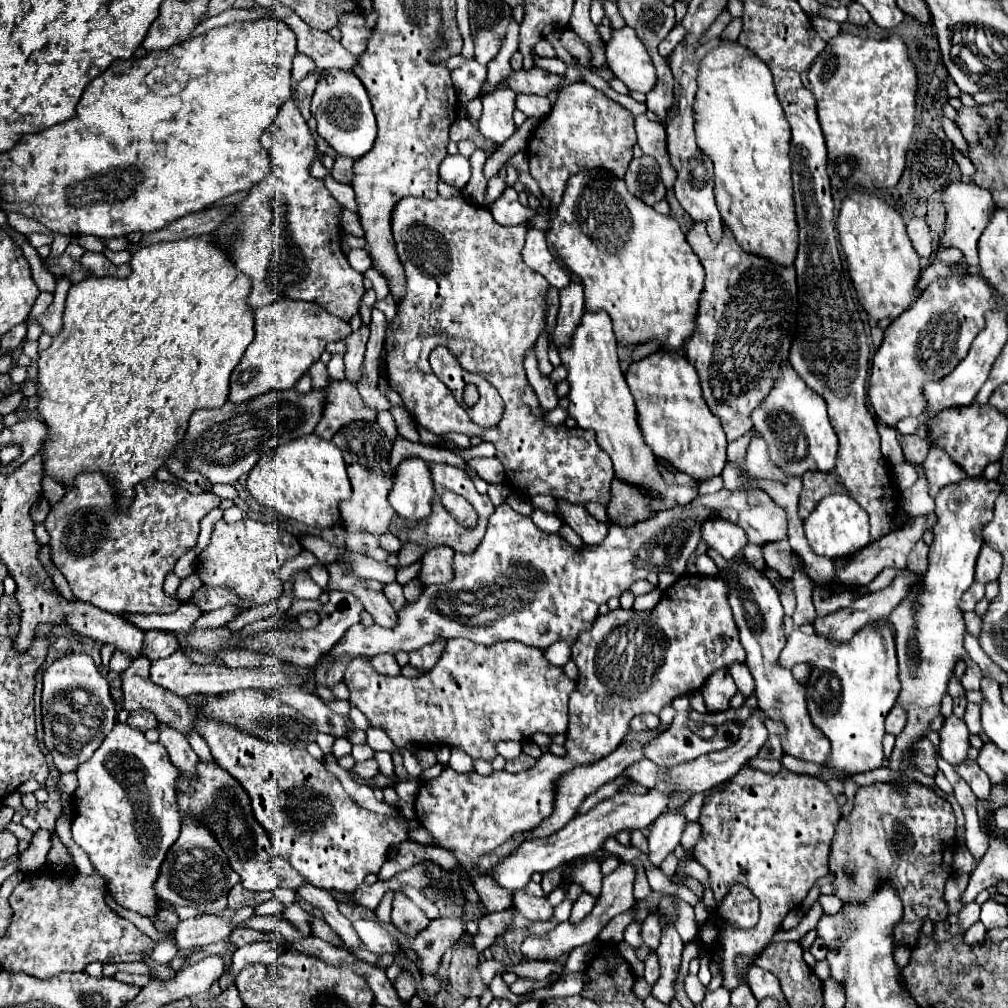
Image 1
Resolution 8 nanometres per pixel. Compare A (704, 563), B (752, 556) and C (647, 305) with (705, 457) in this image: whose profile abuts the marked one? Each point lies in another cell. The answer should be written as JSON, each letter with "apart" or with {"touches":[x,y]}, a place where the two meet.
{"A":"apart","B":"apart","C":{"touches":[670,349]}}

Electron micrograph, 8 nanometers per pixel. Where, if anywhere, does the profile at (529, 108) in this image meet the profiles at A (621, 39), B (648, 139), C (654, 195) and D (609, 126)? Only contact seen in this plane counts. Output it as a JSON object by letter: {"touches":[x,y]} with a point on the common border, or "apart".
{"A":"apart","B":"apart","C":"apart","D":{"touches":[548,113]}}

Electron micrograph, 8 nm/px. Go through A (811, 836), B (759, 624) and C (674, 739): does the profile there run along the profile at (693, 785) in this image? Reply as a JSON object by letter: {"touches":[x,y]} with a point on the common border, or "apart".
{"A":{"touches":[736,773]},"B":{"touches":[764,712]},"C":{"touches":[696,757]}}

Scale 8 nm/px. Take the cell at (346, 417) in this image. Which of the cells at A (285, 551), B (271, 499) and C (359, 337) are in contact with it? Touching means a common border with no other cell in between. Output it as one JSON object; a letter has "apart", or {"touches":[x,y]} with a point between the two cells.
{"A":"apart","B":{"touches":[322,437]},"C":{"touches":[349,382]}}

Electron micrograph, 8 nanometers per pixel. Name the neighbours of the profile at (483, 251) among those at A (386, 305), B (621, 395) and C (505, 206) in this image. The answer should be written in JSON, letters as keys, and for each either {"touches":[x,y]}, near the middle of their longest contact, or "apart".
{"A":{"touches":[395,312]},"B":{"touches":[600,447]},"C":{"touches":[501,223]}}

